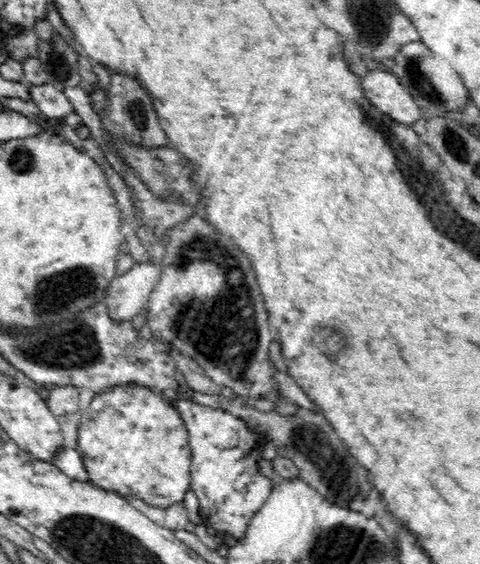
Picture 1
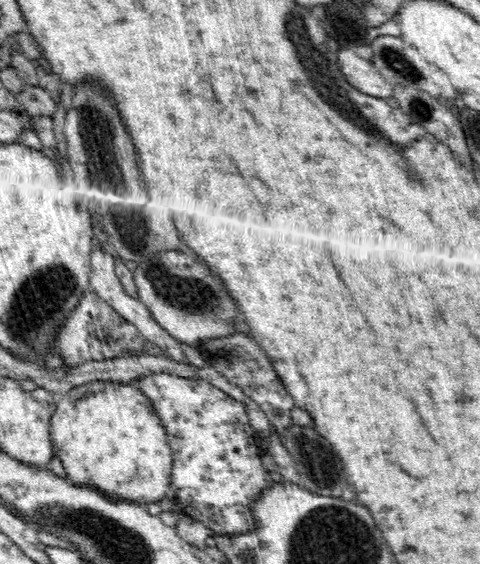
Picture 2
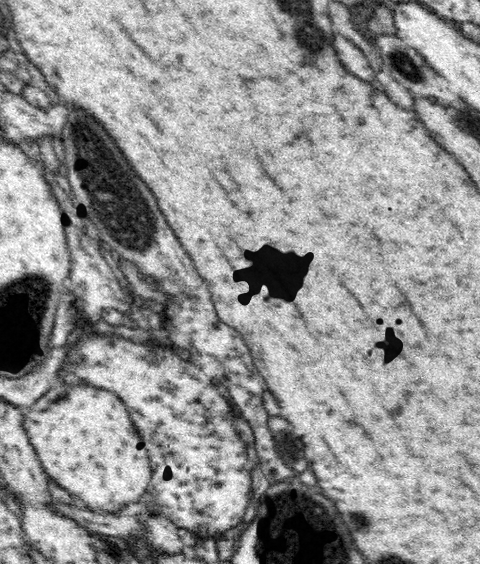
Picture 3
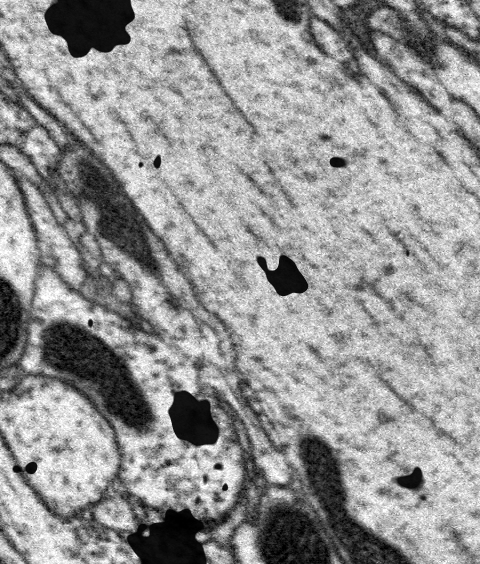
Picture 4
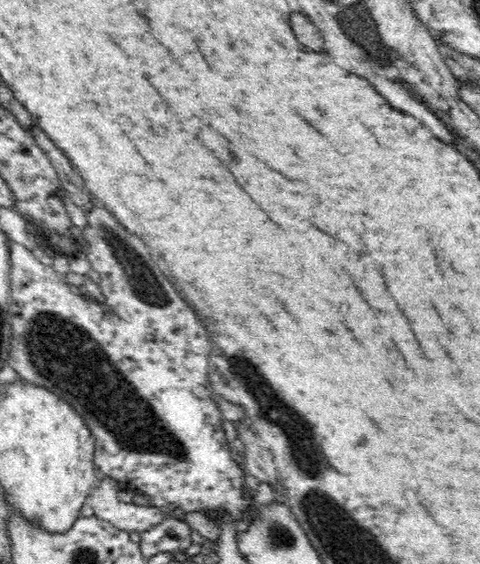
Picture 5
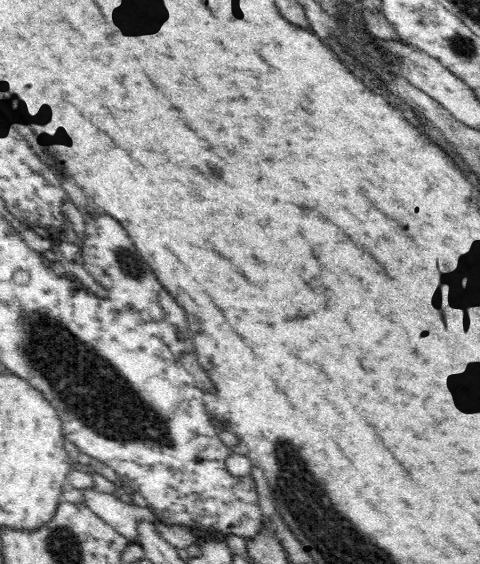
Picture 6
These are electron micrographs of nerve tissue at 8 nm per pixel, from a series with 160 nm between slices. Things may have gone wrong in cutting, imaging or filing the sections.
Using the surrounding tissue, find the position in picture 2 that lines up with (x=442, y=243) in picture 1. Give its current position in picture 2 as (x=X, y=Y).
(x=434, y=222)

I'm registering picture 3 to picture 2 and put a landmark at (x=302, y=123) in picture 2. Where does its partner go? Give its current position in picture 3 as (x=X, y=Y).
(x=310, y=122)

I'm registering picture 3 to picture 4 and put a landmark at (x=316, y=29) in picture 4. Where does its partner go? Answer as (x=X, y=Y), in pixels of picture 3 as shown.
(x=321, y=30)

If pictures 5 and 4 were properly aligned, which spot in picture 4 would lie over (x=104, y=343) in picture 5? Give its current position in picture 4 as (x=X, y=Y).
(x=104, y=339)

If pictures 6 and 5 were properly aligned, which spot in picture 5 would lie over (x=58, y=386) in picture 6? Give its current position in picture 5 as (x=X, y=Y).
(x=63, y=391)

